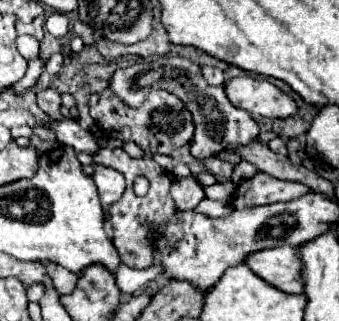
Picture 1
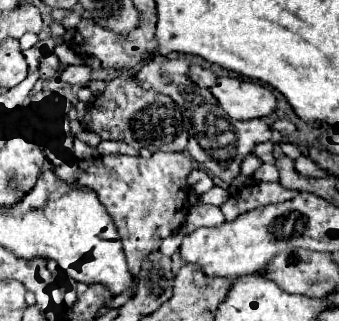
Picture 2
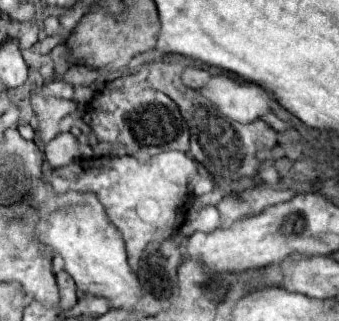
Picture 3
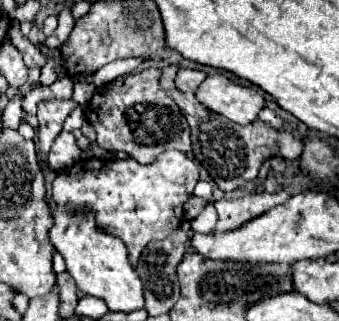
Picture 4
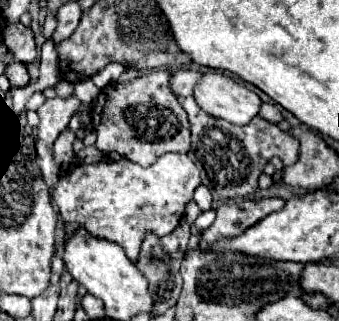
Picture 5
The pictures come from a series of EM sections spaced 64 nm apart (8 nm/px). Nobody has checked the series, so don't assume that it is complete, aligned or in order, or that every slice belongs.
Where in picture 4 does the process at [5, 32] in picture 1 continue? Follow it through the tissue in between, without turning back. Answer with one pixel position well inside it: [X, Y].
[7, 57]

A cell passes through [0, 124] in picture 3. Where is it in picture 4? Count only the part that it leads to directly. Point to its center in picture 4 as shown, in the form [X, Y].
[13, 116]

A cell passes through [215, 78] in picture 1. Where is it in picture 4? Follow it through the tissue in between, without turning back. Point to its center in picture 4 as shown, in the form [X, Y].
[187, 80]

